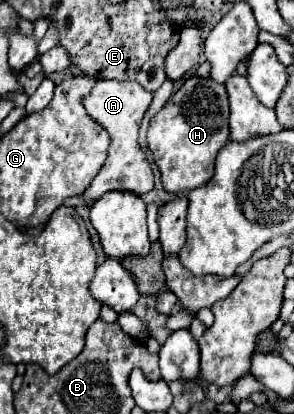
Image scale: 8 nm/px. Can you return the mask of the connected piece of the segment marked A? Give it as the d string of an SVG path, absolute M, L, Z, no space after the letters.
M98 80L92 88L90 96L84 100L88 114L100 122L112 136L112 146L108 150L108 160L98 176L92 180L90 188L84 192L86 198L98 200L104 192L110 190L128 190L134 194L144 194L152 190L152 168L148 162L146 152L138 144L140 122L152 102L152 92L144 90L140 84L134 82L120 82L120 80Z

